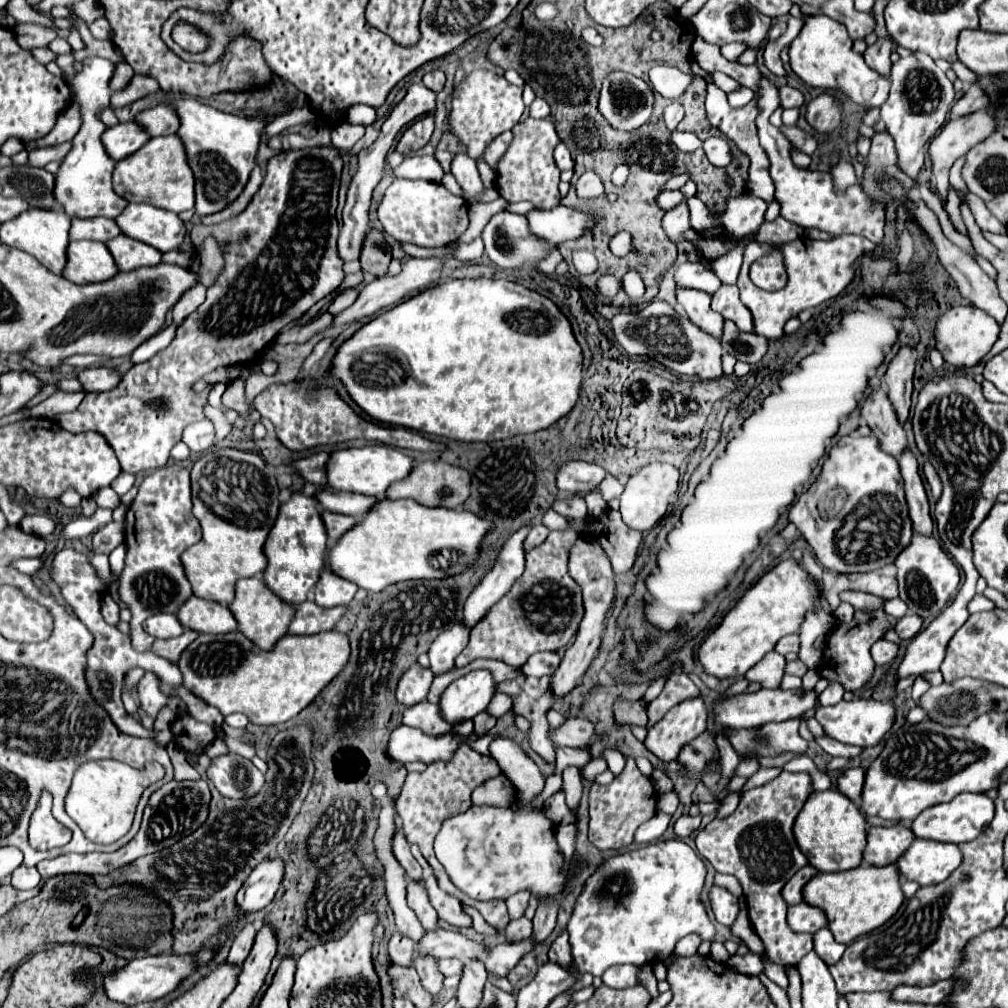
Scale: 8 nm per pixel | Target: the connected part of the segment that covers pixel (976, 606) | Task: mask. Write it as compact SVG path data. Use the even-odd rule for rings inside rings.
M975 595L969 605L969 613L981 613L981 611L991 611L991 609L995 609L995 603L989 601L985 595Z

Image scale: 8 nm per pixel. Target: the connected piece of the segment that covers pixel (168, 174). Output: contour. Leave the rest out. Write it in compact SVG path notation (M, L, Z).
M179 135L149 139L139 151L119 161L113 171L113 189L117 195L125 197L127 201L135 199L135 203L151 203L175 213L193 209L193 187L193 171L187 163L187 153Z

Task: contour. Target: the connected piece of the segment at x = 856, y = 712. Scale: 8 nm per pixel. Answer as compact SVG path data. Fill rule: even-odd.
M853 699L849 703L841 701L833 707L819 707L815 713L815 719L823 725L825 735L831 739L837 739L847 745L857 745L857 747L873 747L891 729L895 721L895 707L893 703L883 703L873 699Z

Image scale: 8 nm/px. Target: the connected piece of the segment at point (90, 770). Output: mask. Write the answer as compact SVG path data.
M87 761L77 769L73 777L71 789L65 799L65 811L81 827L89 841L113 843L131 829L141 793L151 783L163 779L163 775L165 769L157 761L147 763L143 771L135 771L121 761Z

